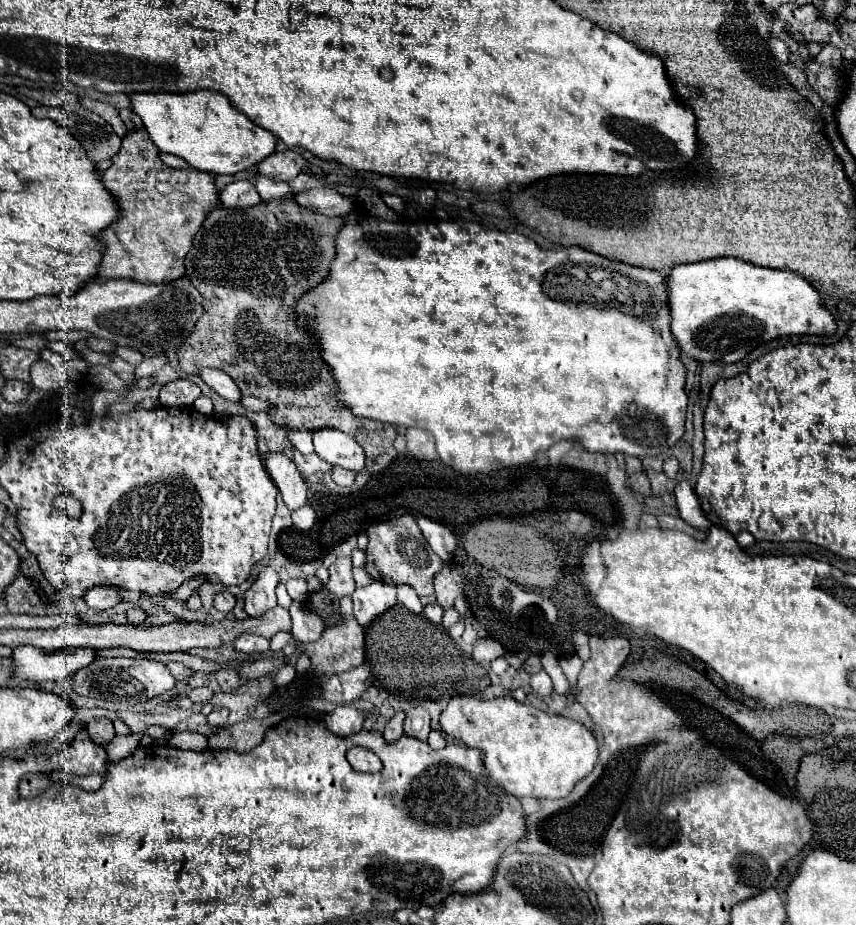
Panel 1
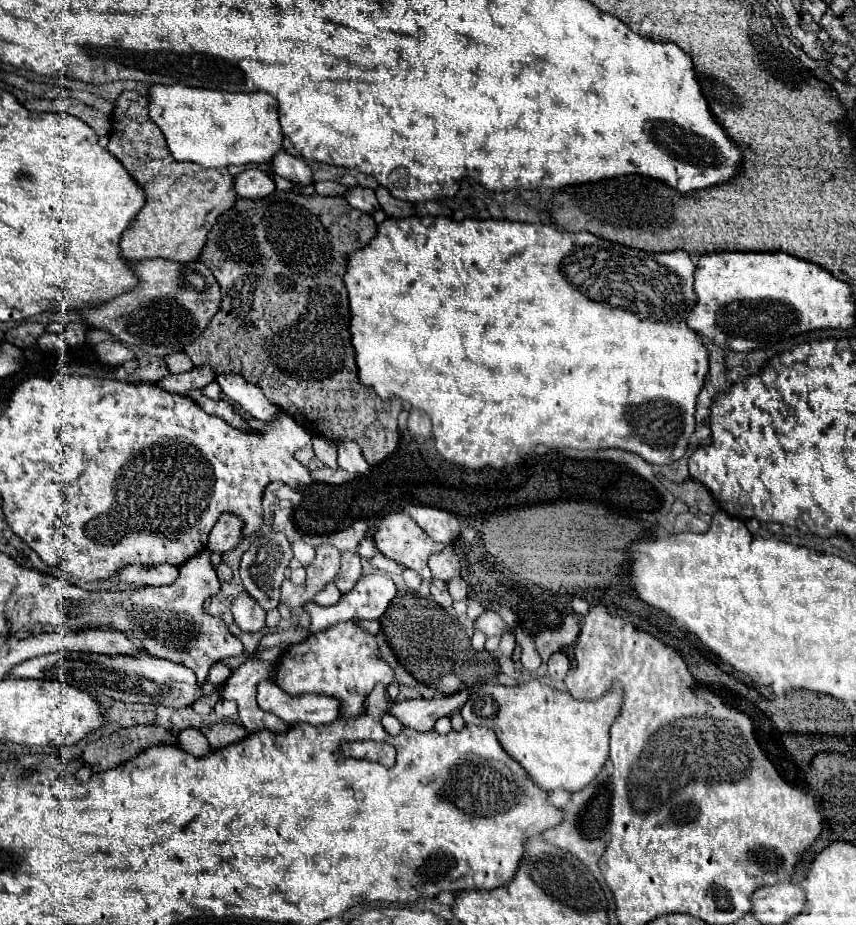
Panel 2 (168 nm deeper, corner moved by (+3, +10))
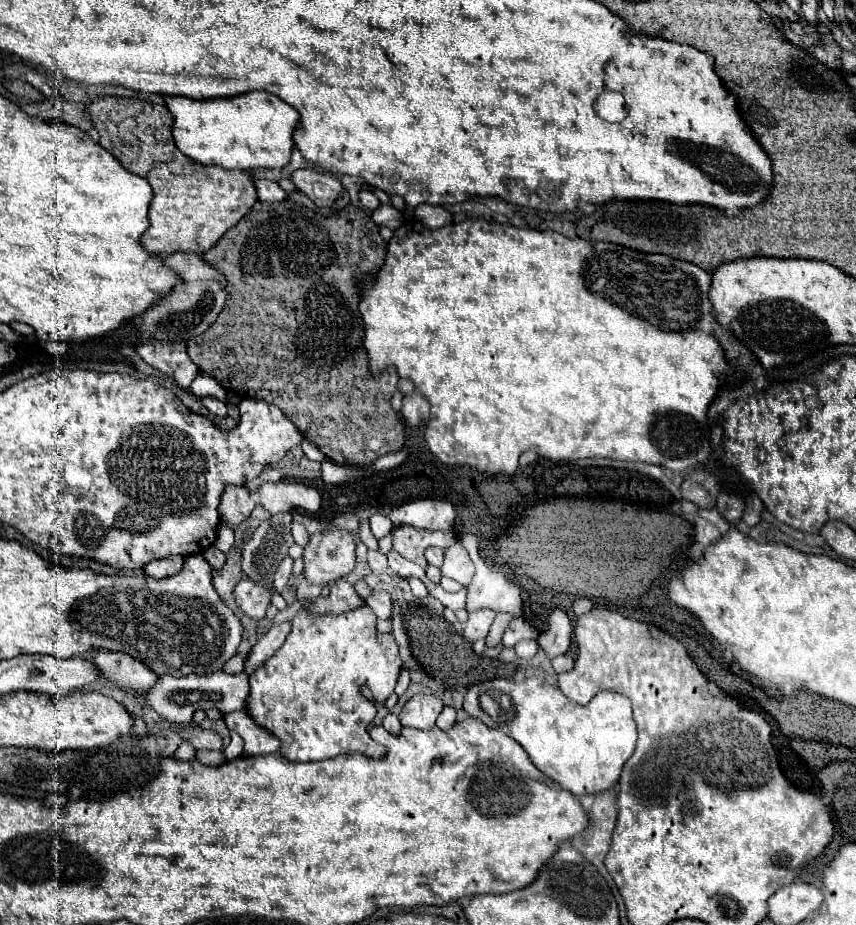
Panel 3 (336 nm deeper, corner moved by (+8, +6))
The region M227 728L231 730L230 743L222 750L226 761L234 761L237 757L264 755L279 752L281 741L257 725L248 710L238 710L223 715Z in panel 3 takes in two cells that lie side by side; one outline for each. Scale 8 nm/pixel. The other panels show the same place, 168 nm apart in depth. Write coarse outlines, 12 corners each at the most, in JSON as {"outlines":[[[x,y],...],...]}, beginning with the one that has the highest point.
{"outlines":[[[248,710],[223,715],[238,733],[244,756],[279,752],[281,741],[257,725]],[[231,731],[230,743],[222,750],[226,761],[243,756],[245,743]]]}

